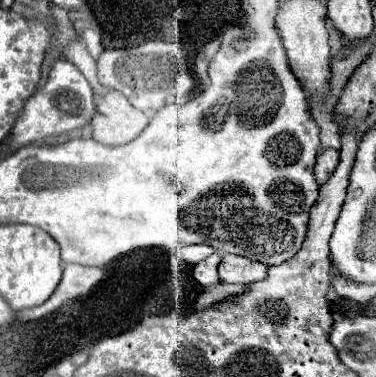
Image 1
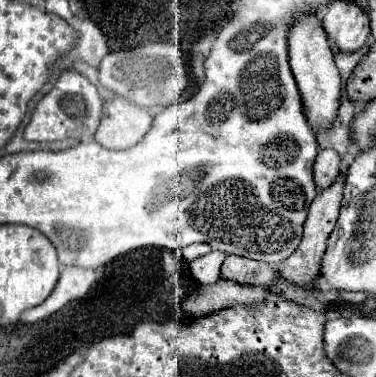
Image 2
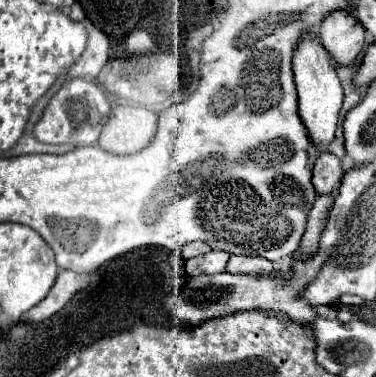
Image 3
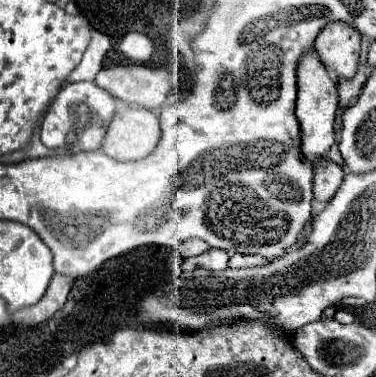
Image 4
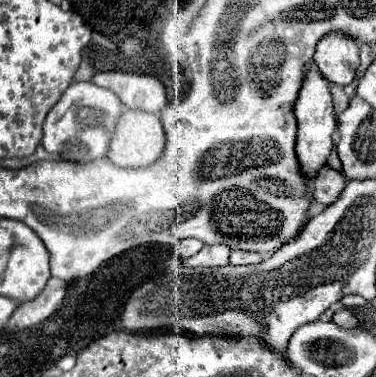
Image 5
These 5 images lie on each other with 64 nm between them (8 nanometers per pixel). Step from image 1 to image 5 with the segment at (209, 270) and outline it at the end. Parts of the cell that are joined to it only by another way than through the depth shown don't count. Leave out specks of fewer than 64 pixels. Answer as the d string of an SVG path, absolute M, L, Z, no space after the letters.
M204 246L198 254L190 256L188 260L184 260L184 266L206 266L206 268L216 268L216 266L226 266L228 264L228 256L230 250L228 246Z

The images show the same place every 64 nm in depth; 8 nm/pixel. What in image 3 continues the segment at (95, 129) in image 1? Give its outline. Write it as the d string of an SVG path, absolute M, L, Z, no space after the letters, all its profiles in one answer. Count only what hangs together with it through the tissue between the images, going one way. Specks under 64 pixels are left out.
M114 104L100 134L100 148L112 154L142 150L156 132L156 114L128 104Z

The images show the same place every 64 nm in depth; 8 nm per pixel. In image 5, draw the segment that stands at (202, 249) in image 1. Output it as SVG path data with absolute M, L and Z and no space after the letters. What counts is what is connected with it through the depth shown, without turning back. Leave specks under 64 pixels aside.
M186 238L186 240L182 240L180 242L180 246L178 246L178 256L182 258L182 260L186 260L186 258L190 258L192 254L196 254L196 252L200 252L204 248L204 244L200 242L200 240L196 240L196 238Z

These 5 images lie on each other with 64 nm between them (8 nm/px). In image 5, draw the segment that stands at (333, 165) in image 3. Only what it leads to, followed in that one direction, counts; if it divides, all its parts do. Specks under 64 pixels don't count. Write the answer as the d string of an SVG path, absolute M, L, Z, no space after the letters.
M326 164L326 166L320 168L320 172L314 176L314 192L312 192L312 196L314 196L316 202L328 206L328 204L332 204L332 202L340 196L344 184L346 184L344 174L338 172L338 170L334 170L334 168L330 168L330 166Z

